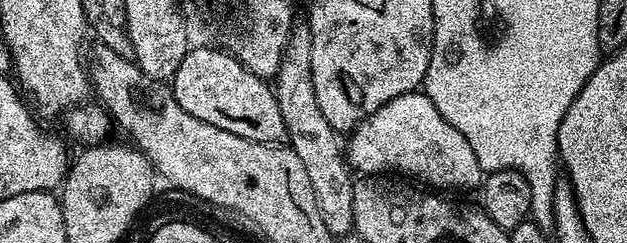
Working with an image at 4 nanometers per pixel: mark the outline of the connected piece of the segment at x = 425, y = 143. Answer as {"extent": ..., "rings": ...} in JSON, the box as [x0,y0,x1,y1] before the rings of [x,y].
{"extent":[345,92,485,190],"rings":[[[426,92],[401,94],[363,119],[367,120],[356,126],[351,141],[348,139],[345,144],[348,165],[356,173],[398,174],[412,181],[424,180],[424,185],[435,190],[480,187],[485,173],[477,162],[477,154],[473,154],[473,146],[465,142],[461,130],[441,118],[441,110],[433,106]]]}

